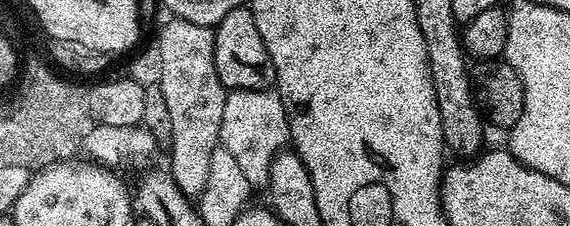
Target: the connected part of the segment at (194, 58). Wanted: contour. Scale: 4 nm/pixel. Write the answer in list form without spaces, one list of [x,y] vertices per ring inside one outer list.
[[[176,16],[163,20],[161,24],[162,30],[156,34],[156,40],[164,69],[158,84],[163,89],[169,118],[172,119],[168,172],[185,197],[198,199],[208,183],[208,162],[212,160],[212,151],[220,145],[220,127],[228,91],[220,83],[220,75],[216,75],[213,28],[188,23],[188,19]]]

